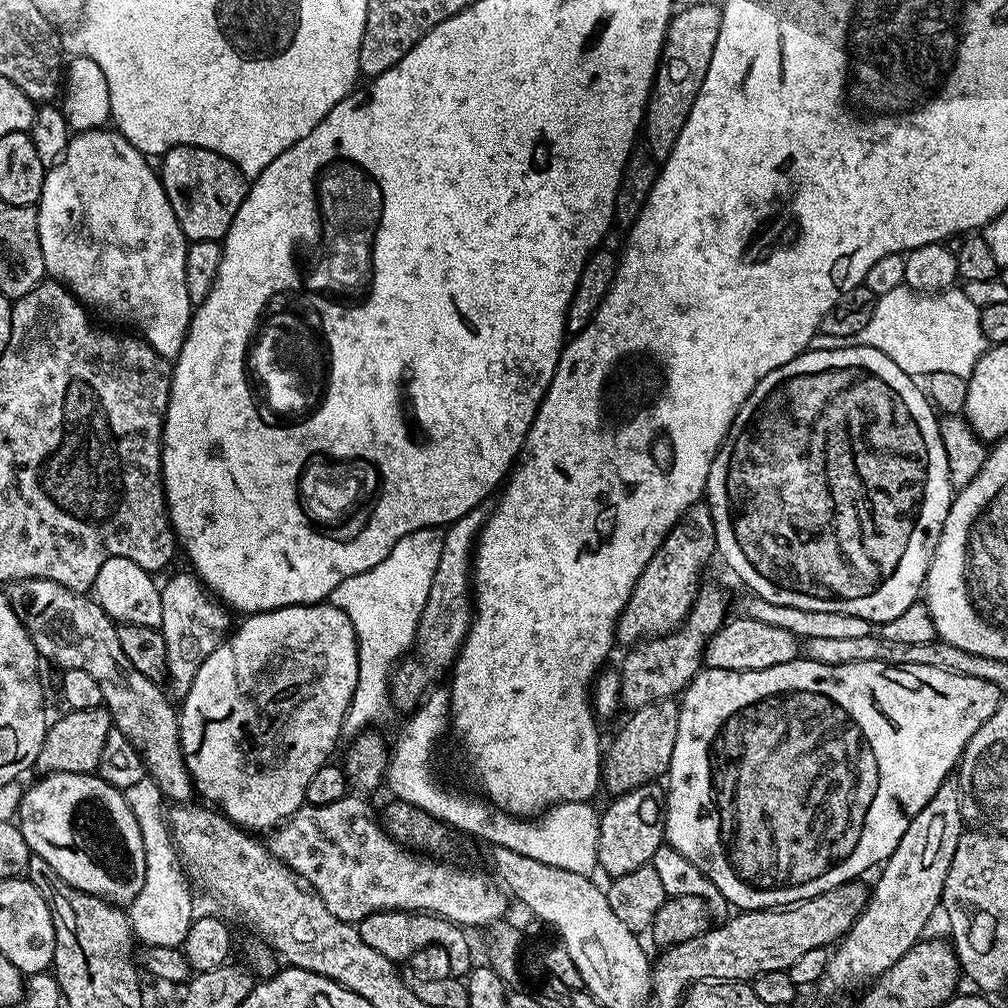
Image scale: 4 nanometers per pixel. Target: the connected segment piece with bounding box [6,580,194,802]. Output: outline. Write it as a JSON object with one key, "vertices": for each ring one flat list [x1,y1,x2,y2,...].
{"vertices":[[17,580,9,588,12,589,7,589,8,601,12,603,12,609,18,614,22,626,26,626,41,657,45,661,53,660,57,669,73,668,86,670,86,674,91,674,98,681,98,686,102,686,103,707,111,714,114,727,140,751,147,775,161,788,162,796,172,802,191,801,194,796,194,781,188,773,188,767,184,765,184,751,180,749,180,717,177,709,172,709,173,701,166,692,164,697,157,681,146,678,146,674,139,670,134,670,130,658,126,658,122,646,118,646,117,625,101,610,95,599,88,594,71,592,58,582,49,580]]}

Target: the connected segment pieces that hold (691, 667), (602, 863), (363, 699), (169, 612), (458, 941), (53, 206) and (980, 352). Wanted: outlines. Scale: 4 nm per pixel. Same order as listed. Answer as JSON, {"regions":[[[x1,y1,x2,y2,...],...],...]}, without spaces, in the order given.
{"regions":[[[701,587,696,601,679,628,642,640,627,649,624,661,618,665,620,673,620,703,628,710,650,706,650,702,679,697,696,673,701,671,704,645,708,637,726,623,728,600,720,588]],[[659,783,643,784,615,797,608,809,600,812,598,830,598,868,608,878,630,874,638,866,651,864,654,854,665,843,664,801,666,792]],[[439,527,423,528,392,547,390,554,362,574,334,586,330,602,350,618,358,642,358,684,344,719,343,735,355,738,390,708,390,677,397,664,416,643,418,622,430,594,430,581,438,570,444,533]],[[188,570,163,581,160,597,162,622,159,629,162,638,166,640,168,676,172,680,171,695,183,698,188,695,194,678,198,678,202,662,206,662,206,658,210,658,210,654,218,650,220,643,228,639,234,620,231,620,233,617,229,609,205,588,204,581]],[[375,912,359,921,360,937,370,950,378,950,386,959,401,962,407,956,420,952,433,944,448,955,447,971,461,978,467,977,474,967,472,948,468,945,469,933,461,925,453,924,442,916,429,916,418,912]],[[111,127,90,129,88,132,76,132,69,139,68,149,64,151,64,158,53,168,47,169,42,186,42,194,36,217,38,218,38,234,42,242,42,258,44,259,45,273,56,283,64,285,81,304,89,309,101,312,108,320,117,320,125,324,125,329,131,330,145,340,158,355,165,358,175,358,182,350,182,342,188,333,188,327,192,321,194,305,186,294,186,254,189,241,180,228,178,218,166,198,166,190,160,185,160,177,157,169,150,165,149,157,136,149,120,132]],[[901,286,877,299,870,322,858,330,854,343,882,350,890,362,898,365,898,370,913,378,927,378,933,372,967,378,986,351,980,310,974,302,970,302,970,298,966,298,960,286,931,294]]]}

